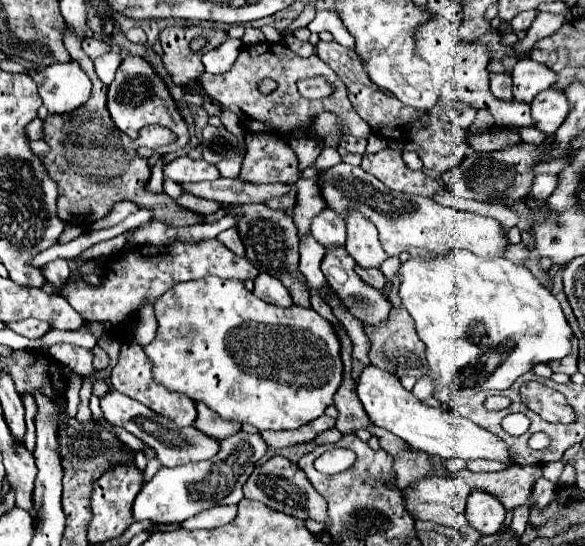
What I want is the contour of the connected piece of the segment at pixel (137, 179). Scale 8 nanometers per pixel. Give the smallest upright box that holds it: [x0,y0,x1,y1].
[41,28,203,226]

